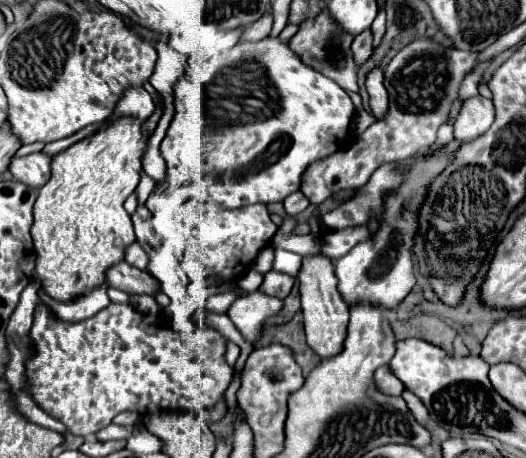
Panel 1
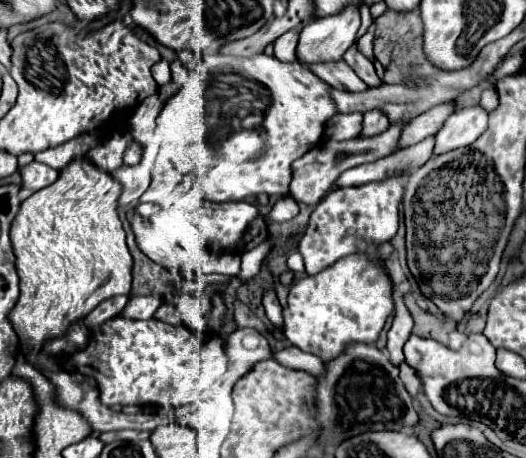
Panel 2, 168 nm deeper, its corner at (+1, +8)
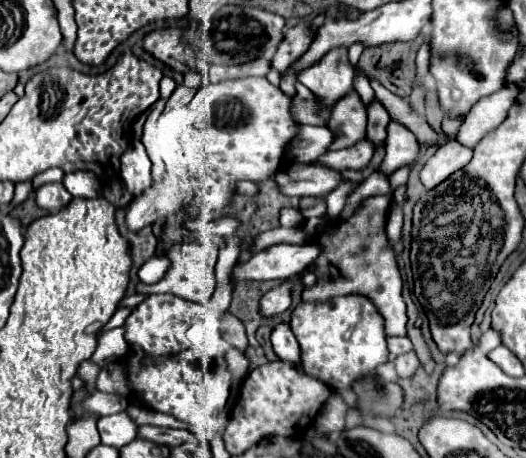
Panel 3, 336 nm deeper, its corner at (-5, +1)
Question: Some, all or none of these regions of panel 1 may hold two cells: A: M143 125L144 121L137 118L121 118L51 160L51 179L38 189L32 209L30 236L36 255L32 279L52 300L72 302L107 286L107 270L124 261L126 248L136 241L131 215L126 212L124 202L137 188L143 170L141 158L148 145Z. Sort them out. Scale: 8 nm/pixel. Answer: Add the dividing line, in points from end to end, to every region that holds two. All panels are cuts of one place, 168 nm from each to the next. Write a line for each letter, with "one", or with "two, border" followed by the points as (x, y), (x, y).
A: one

